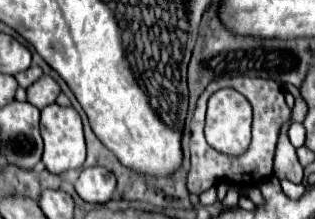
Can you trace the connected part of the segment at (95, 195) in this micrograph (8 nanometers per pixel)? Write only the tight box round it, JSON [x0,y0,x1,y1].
[75,167,115,203]

